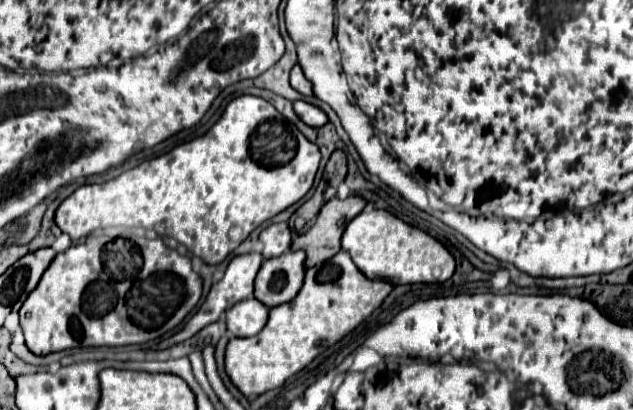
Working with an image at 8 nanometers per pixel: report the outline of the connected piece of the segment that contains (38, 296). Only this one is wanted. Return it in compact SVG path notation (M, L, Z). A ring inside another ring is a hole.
M127 229L117 237L87 237L83 243L71 245L67 251L57 253L39 285L29 293L19 315L27 347L35 355L49 355L73 347L119 347L155 341L175 329L199 299L201 277L191 269L189 257L169 249L159 237L147 241L147 237L135 235Z

